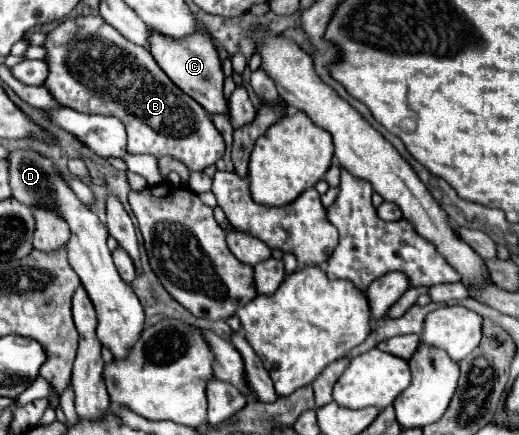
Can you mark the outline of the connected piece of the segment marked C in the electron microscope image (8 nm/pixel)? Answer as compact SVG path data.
M196 32L186 40L170 40L160 34L150 36L150 52L158 66L168 74L168 78L190 98L194 98L208 114L228 114L228 100L224 96L224 74L222 64L214 46L214 38L206 32Z

